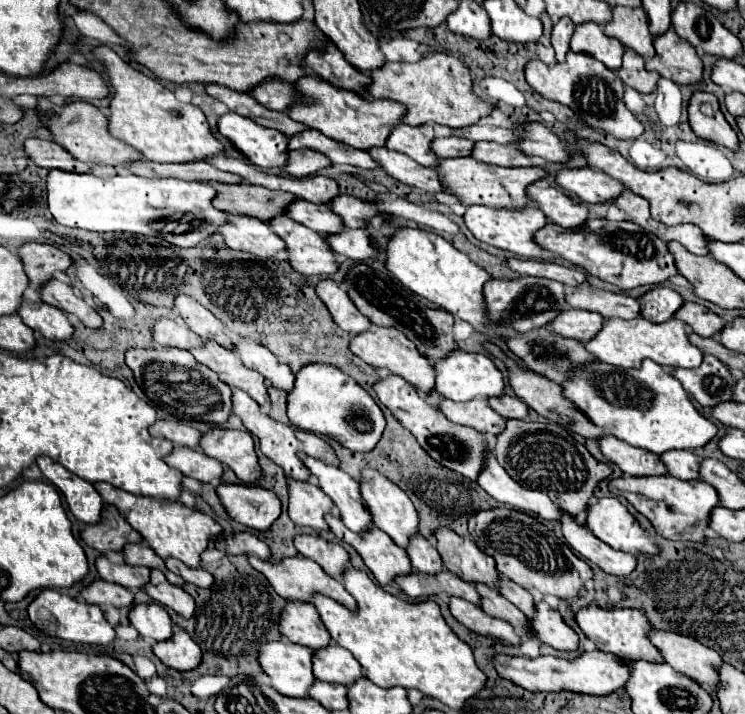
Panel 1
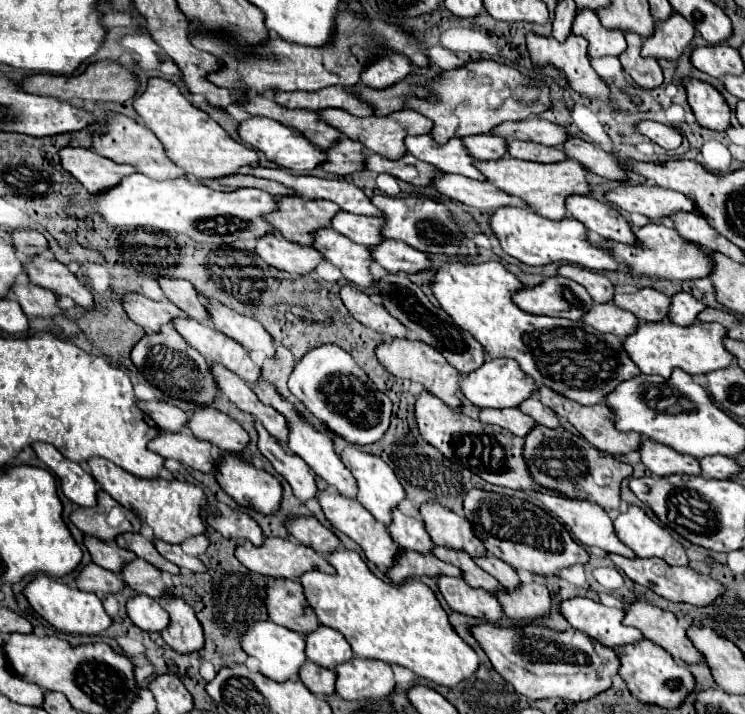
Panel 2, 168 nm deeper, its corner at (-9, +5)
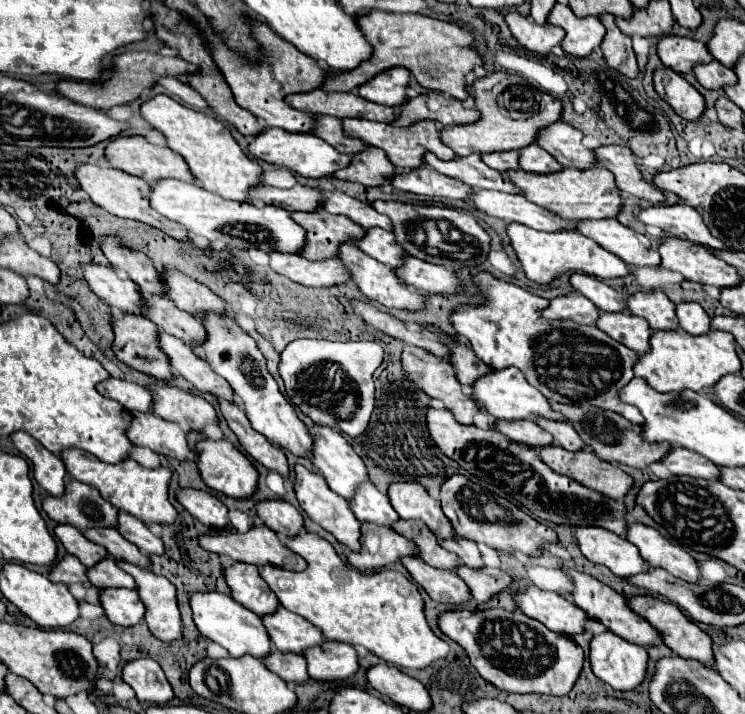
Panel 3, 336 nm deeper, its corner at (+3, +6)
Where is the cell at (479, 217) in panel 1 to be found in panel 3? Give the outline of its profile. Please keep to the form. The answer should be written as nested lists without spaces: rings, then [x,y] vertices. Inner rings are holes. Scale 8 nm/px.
[[[510,224],[508,236],[512,242],[512,248],[518,254],[518,260],[528,276],[528,280],[548,286],[556,278],[560,278],[566,272],[584,272],[596,278],[624,278],[628,276],[628,266],[614,254],[606,252],[602,246],[598,246],[594,240],[582,236],[580,232],[564,230],[564,232],[542,232],[534,230],[522,224]]]

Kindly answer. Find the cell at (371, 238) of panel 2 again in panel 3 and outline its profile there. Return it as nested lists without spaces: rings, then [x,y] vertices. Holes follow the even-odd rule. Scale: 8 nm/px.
[[[370,228],[366,230],[364,240],[356,240],[356,246],[366,252],[368,256],[376,258],[382,264],[388,264],[390,268],[400,268],[404,260],[404,248],[396,244],[396,238],[392,232],[386,232],[382,228]]]

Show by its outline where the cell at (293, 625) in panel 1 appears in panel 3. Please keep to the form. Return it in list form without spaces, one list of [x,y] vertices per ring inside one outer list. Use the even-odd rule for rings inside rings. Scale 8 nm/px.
[[[234,562],[224,566],[224,578],[228,580],[230,594],[236,602],[246,606],[248,610],[256,612],[258,616],[270,614],[276,610],[278,600],[274,592],[264,584],[258,574],[258,568],[246,562]]]

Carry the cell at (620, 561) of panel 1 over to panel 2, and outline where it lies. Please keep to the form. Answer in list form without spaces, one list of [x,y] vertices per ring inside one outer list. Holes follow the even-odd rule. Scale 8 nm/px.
[[[606,553],[604,557],[610,559],[618,569],[622,569],[632,581],[636,581],[644,587],[650,587],[654,593],[658,593],[658,595],[662,595],[670,601],[686,601],[686,603],[692,603],[692,605],[708,605],[724,591],[724,587],[718,581],[714,581],[706,575],[700,575],[700,573],[692,571],[690,567],[672,567],[664,559],[656,559],[656,557],[650,557],[650,559],[620,557],[620,555],[610,555],[610,553]]]

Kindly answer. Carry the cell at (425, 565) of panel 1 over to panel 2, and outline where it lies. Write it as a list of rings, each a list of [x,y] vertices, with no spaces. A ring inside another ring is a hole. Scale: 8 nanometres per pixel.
[[[398,509],[394,511],[394,519],[392,519],[392,525],[388,527],[388,531],[402,549],[416,551],[416,553],[432,553],[432,549],[434,549],[434,541],[426,533],[424,523],[420,519],[404,515]]]

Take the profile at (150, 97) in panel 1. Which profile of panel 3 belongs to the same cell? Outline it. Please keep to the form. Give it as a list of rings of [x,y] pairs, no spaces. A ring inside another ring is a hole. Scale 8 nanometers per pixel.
[[[158,94],[156,98],[144,102],[140,110],[142,110],[142,116],[166,136],[168,148],[184,156],[198,186],[202,186],[208,192],[220,194],[228,200],[252,202],[248,192],[250,188],[262,184],[262,168],[258,162],[250,160],[244,154],[244,150],[238,146],[230,130],[220,120],[216,120],[210,114],[190,110],[164,94]]]

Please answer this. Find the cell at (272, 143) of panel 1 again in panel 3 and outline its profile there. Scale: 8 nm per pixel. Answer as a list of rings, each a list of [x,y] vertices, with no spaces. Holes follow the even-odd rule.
[[[266,128],[266,132],[258,134],[250,142],[248,150],[252,156],[256,156],[268,164],[286,166],[288,170],[294,170],[306,178],[332,176],[334,172],[338,172],[340,168],[346,168],[352,162],[352,156],[338,152],[336,148],[332,148],[330,144],[326,144],[324,140],[320,140],[314,134],[292,134],[292,132],[284,132],[280,128]]]

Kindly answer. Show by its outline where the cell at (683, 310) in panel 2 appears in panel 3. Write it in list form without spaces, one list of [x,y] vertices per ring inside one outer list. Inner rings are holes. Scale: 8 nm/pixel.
[[[694,302],[678,304],[676,314],[678,314],[682,330],[696,334],[696,336],[710,332],[710,316],[702,310],[700,304],[694,304]]]

